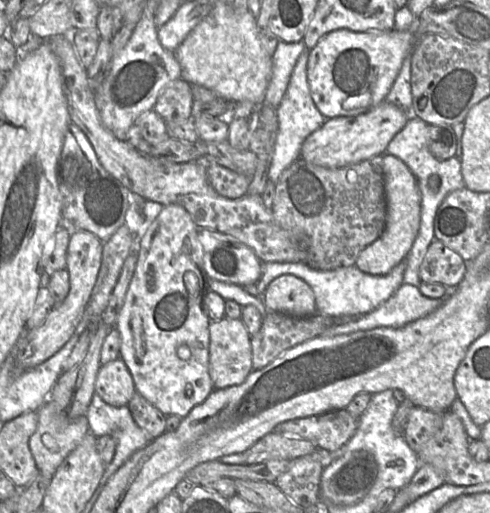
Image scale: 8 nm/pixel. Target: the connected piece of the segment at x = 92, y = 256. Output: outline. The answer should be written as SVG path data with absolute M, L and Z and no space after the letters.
M72 231L67 251L66 269L70 275L70 289L63 302L55 304L43 323L28 330L25 346L19 350L16 361L16 373L34 368L56 354L75 332L84 310L90 300L102 263L103 244L95 234L85 231Z

